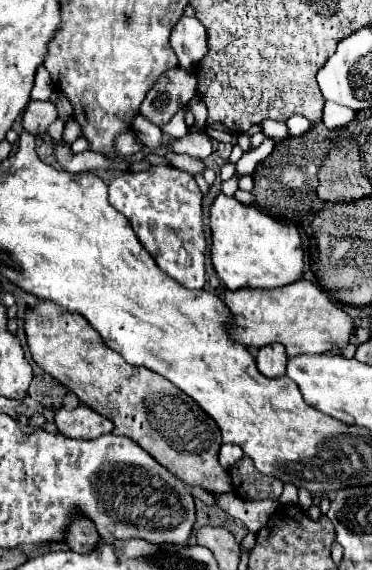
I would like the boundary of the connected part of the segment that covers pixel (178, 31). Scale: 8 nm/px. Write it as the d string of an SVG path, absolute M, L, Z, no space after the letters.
M181 17L171 31L171 47L183 69L193 69L207 53L207 33L197 17Z

